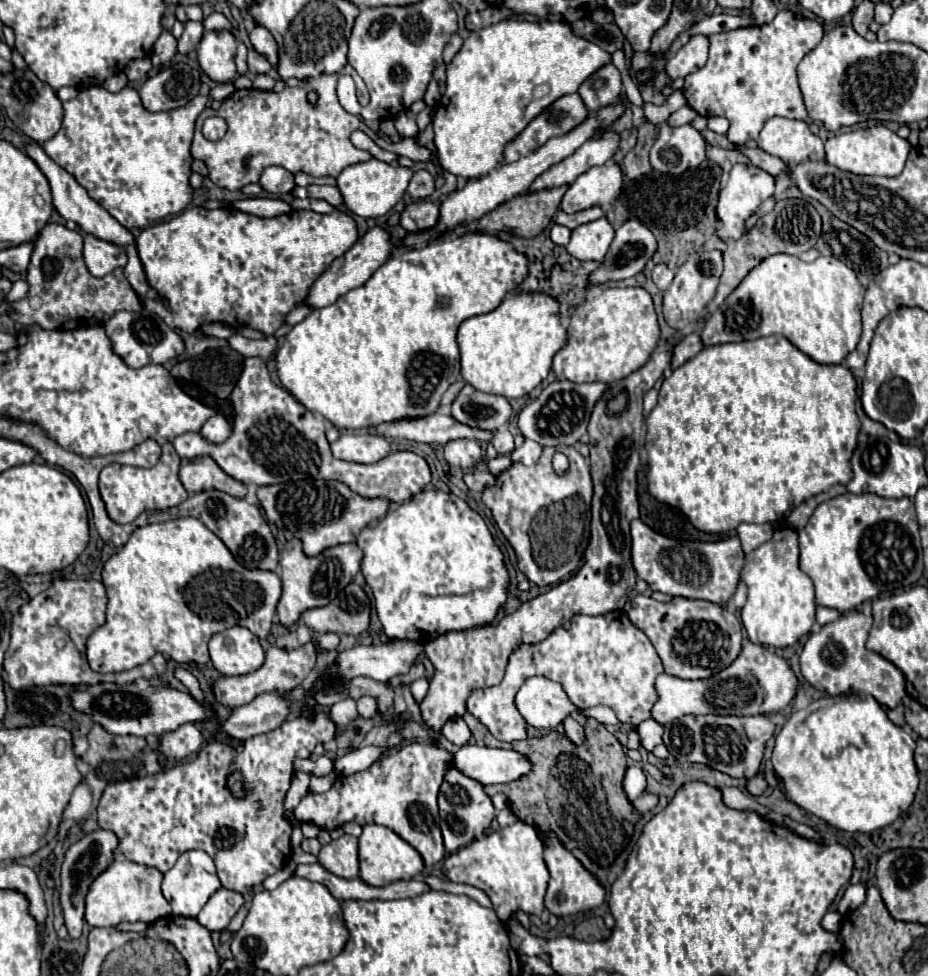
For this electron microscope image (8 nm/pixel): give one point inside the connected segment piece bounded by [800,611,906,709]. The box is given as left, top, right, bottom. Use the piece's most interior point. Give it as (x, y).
(835, 660)

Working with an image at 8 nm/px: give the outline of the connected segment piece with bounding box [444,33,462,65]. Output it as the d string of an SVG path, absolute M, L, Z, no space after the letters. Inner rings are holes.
M456 33L450 41L448 41L448 45L446 45L446 49L444 49L444 63L448 65L450 61L452 61L452 57L460 51L460 47L462 47L462 37Z

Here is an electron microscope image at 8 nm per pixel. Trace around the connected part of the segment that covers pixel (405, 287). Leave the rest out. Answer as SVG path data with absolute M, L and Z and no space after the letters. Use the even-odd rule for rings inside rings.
M464 233L464 235L456 235L456 237L448 237L448 239L436 239L424 247L404 251L402 257L390 257L378 271L374 271L374 275L362 287L348 291L336 303L332 303L324 309L314 309L314 313L310 313L304 321L294 325L292 331L286 335L282 347L276 353L278 377L280 377L282 385L306 409L310 409L312 413L320 413L334 427L346 427L346 429L362 429L364 427L364 429L368 429L370 425L378 425L384 421L396 421L402 417L426 417L438 409L442 393L452 383L454 365L458 365L458 359L460 359L458 347L456 347L456 331L458 331L460 323L468 317L494 311L502 303L502 299L526 279L526 275L528 275L528 257L518 253L512 243L502 241L496 235L488 235L488 233Z

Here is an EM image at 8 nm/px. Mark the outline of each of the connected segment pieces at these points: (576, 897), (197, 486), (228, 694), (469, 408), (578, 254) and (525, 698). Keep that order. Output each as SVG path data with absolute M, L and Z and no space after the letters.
M538 831L538 837L544 843L544 861L550 871L550 883L546 891L546 909L556 917L566 917L586 909L600 907L606 899L606 891L602 885L598 885L598 881L594 881L594 877L590 877L590 871L584 869L584 865L562 845L562 841L554 837L554 833Z
M212 457L181 460L179 478L188 493L198 493L206 489L218 489L232 497L244 497L246 485L226 475Z
M308 643L304 649L292 651L292 653L272 645L266 651L266 661L260 669L256 669L254 673L248 673L248 675L240 675L240 677L220 677L218 681L214 681L210 685L210 689L216 697L216 703L220 703L224 707L240 707L240 705L250 703L260 693L276 691L280 695L286 695L288 691L292 691L306 679L306 675L314 669L314 665L316 665L316 647L312 643Z
M464 385L452 403L452 417L468 427L496 431L506 425L512 415L512 407L506 397L476 391L472 385Z
M606 217L592 223L580 225L572 231L572 239L566 245L566 251L580 261L602 261L610 243L614 239L614 229Z
M546 677L526 679L516 693L514 705L524 721L536 729L556 729L564 717L576 711L562 685Z

